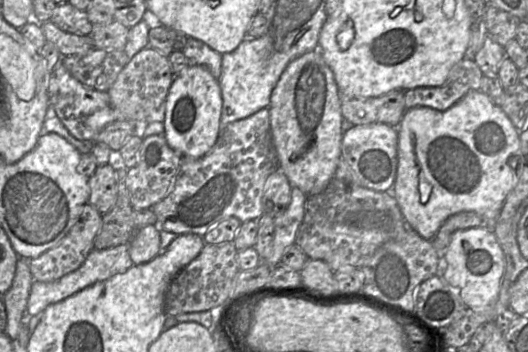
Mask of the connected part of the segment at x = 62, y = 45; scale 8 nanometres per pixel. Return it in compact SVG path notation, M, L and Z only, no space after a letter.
M52 21L41 24L44 36L53 43L63 56L85 55L95 49L90 35L76 35L60 29Z

